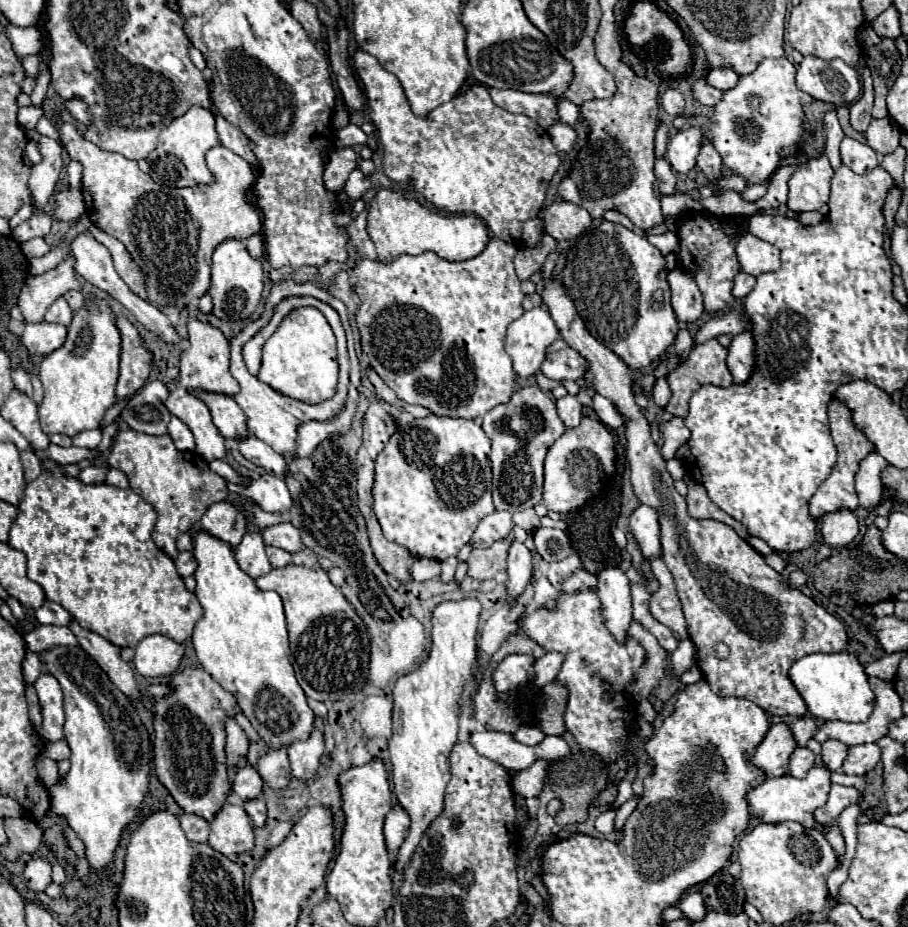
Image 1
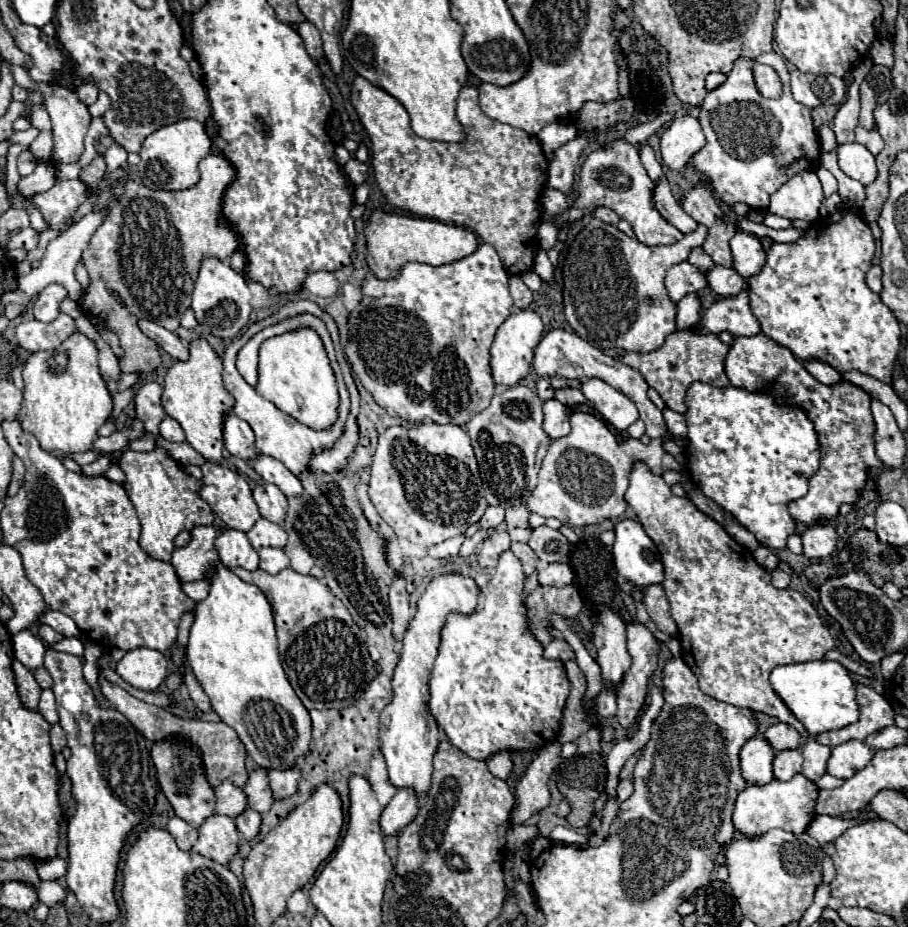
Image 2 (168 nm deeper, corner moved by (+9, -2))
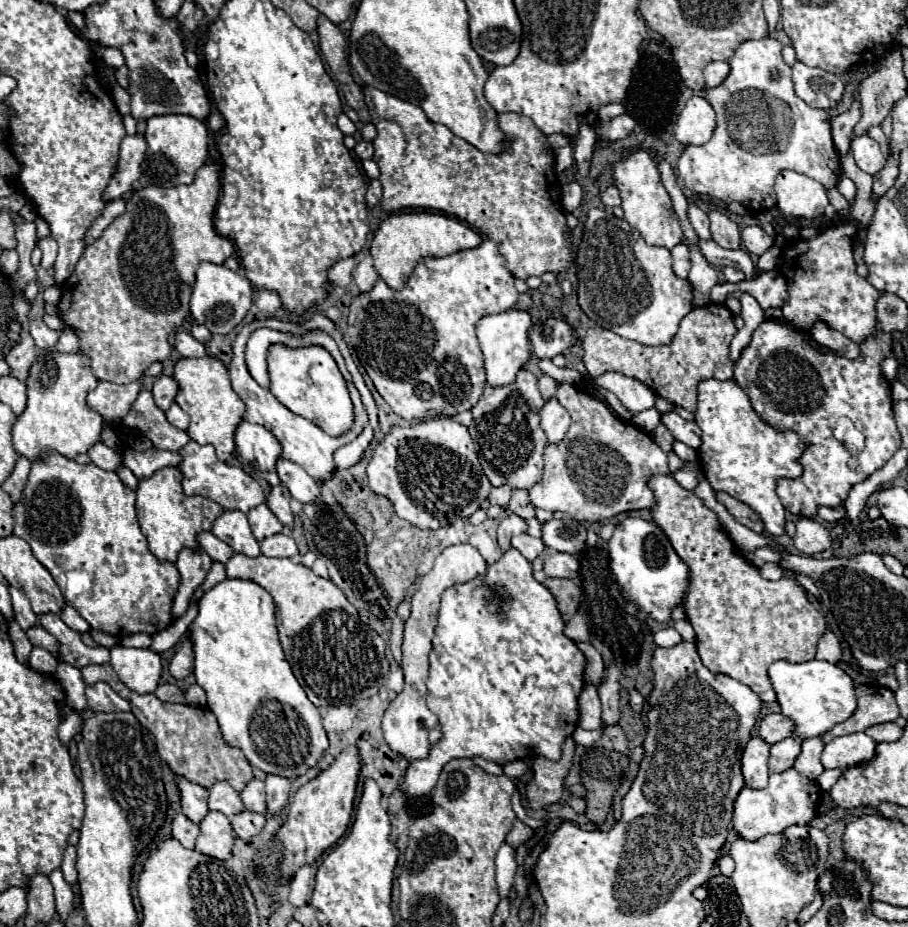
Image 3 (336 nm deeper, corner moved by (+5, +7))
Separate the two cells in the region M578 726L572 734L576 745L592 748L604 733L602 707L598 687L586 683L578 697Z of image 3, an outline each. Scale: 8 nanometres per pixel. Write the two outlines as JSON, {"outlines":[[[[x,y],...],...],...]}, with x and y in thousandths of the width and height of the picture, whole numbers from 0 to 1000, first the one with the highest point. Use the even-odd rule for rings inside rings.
{"outlines":[[[[645,737],[638,749],[637,759],[637,784],[646,789],[665,785],[659,741],[655,741],[653,737]]],[[[637,784],[630,792],[631,799],[634,804],[641,804],[644,807],[652,807],[660,796],[662,796],[665,791],[665,785],[656,786],[653,789],[646,789]]]]}

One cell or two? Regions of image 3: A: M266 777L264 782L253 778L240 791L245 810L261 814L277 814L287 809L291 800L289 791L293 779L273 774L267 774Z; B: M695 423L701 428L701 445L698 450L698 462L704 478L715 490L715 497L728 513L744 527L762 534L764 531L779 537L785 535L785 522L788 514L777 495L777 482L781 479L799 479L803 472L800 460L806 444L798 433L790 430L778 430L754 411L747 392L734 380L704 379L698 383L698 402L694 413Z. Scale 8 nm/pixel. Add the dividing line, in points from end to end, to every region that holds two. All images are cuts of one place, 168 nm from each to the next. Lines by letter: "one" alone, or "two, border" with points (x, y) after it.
A: two, border (264, 782), (266, 811), (268, 813)
B: two, border (715, 491), (724, 490), (751, 507), (763, 523), (764, 530)

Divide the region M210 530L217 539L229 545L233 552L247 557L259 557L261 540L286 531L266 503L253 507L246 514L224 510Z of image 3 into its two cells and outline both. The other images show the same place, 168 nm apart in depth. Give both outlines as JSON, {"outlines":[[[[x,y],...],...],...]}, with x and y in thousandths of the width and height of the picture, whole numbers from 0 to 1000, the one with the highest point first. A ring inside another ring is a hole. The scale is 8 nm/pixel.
{"outlines":[[[[287,543],[287,545],[275,549],[271,553],[271,558],[274,561],[274,567],[276,567],[276,572],[283,584],[315,573],[312,564],[296,550],[293,543]]],[[[247,550],[231,572],[239,581],[252,588],[259,597],[267,597],[272,601],[287,599],[286,584],[281,581],[274,561],[265,551]]]]}

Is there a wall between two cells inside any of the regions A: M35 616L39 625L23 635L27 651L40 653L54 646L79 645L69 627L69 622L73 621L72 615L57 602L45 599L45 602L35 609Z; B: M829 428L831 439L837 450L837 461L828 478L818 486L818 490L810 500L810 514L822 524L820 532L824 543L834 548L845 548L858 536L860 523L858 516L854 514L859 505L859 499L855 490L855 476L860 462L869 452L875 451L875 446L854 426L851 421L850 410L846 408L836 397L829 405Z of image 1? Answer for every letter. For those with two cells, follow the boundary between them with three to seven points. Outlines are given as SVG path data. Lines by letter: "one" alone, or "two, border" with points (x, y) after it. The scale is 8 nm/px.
A: two, border (39, 625), (54, 624), (66, 625), (68, 627)
B: two, border (853, 510), (847, 507), (840, 507), (829, 511), (819, 520)

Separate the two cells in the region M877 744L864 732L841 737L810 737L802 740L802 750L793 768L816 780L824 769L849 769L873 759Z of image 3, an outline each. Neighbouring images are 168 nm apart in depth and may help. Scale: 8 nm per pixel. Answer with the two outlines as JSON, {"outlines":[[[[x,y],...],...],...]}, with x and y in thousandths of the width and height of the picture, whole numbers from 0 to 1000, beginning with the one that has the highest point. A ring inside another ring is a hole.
{"outlines":[[[[952,790],[911,796],[904,823],[907,830],[935,830],[961,819],[966,803]]],[[[892,795],[883,798],[883,809],[876,820],[873,828],[880,832],[882,836],[899,841],[906,834],[906,824],[904,823],[904,813],[909,807],[910,795]]]]}

